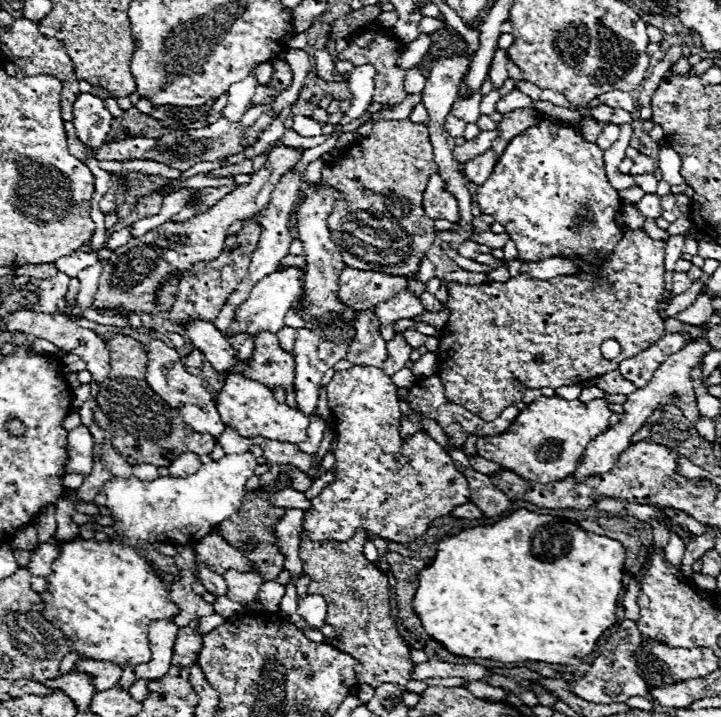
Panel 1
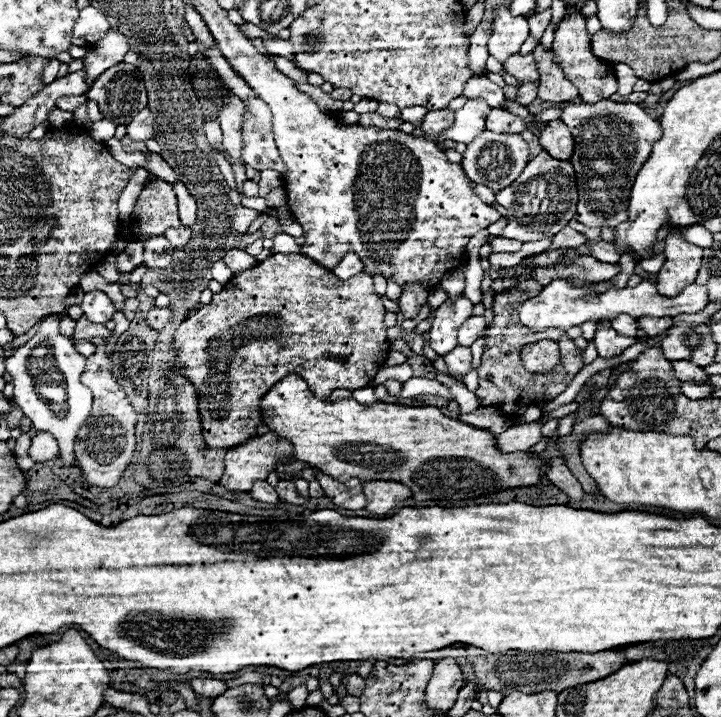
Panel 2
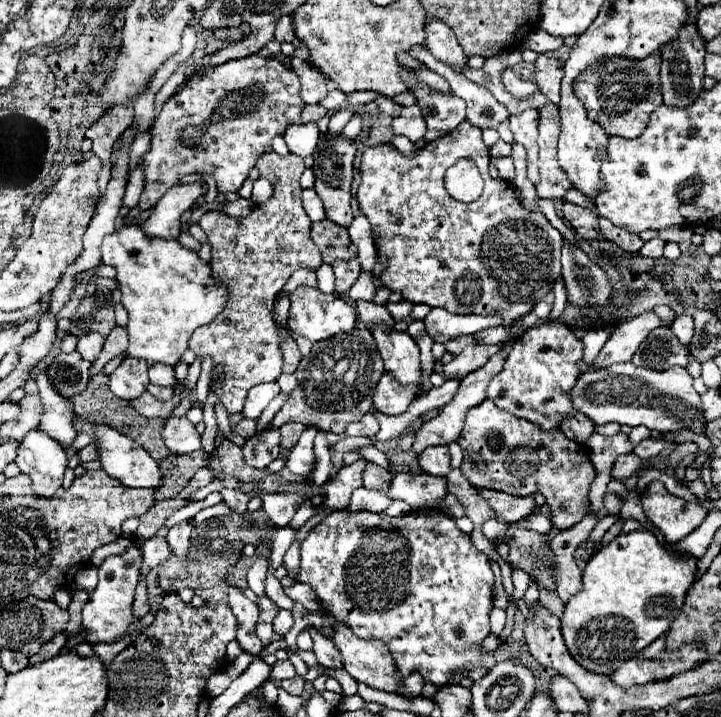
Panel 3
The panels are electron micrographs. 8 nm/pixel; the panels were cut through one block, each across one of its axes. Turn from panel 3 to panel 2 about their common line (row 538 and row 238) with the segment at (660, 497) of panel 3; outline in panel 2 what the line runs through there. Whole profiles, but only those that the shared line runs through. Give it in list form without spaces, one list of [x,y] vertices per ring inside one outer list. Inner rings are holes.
[[[672,232],[666,236],[666,262],[658,272],[658,294],[674,298],[692,284],[698,276],[702,264],[702,248],[686,242],[680,234]]]

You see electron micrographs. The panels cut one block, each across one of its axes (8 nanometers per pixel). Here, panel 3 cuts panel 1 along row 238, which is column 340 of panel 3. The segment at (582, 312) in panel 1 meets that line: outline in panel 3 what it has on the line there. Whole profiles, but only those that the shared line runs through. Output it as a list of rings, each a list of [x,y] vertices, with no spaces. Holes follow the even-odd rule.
[[[334,622],[332,642],[342,654],[344,670],[350,676],[354,676],[358,682],[362,682],[362,684],[366,684],[370,688],[376,688],[376,690],[386,690],[386,692],[394,692],[398,688],[398,684],[402,682],[402,678],[398,678],[398,672],[394,670],[394,660],[390,658],[390,652],[386,650],[384,642],[362,640],[358,636],[354,636],[354,632],[344,622]]]

